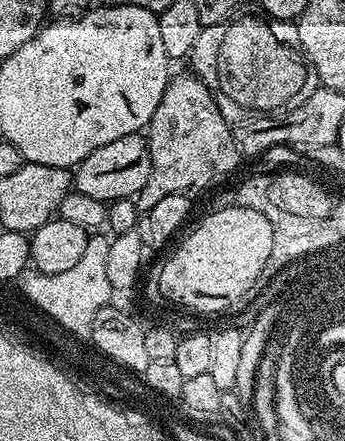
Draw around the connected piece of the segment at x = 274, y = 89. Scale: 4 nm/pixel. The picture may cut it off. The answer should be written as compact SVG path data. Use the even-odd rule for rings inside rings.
M266 16L239 17L203 27L203 31L197 36L197 44L189 55L192 66L190 69L202 78L224 107L239 105L245 113L251 114L247 116L275 116L297 108L311 95L313 89L313 67L303 53L298 25L294 21L282 22L279 18Z

